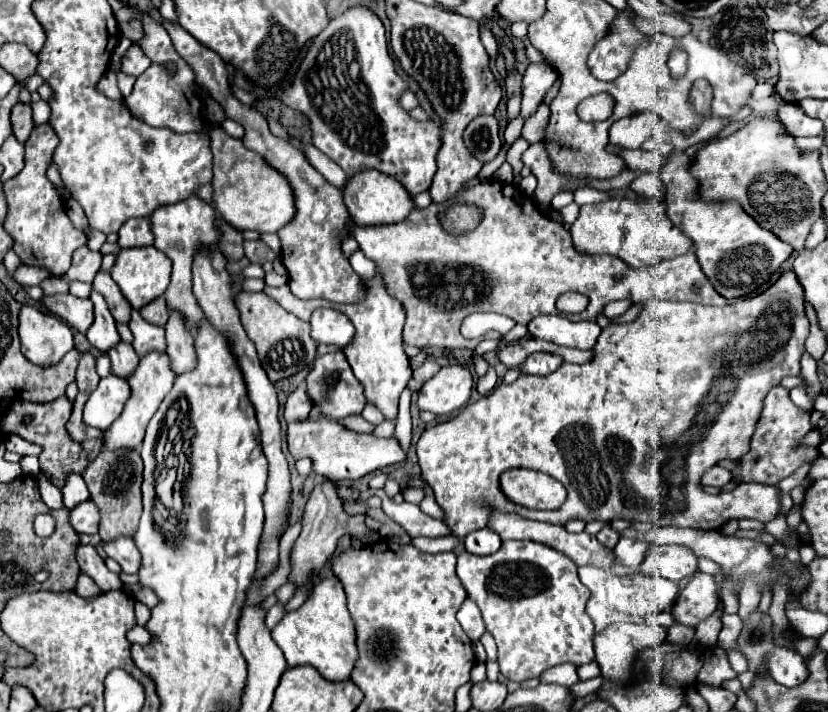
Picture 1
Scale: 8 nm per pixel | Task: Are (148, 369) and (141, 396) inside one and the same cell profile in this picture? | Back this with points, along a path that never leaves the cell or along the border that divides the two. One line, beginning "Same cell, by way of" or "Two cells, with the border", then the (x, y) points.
Same cell, by way of (148, 382)

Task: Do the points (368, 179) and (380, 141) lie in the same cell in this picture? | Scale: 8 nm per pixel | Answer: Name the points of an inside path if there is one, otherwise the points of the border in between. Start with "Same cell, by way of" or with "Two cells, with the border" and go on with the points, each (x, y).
Two cells, with the border (348, 179), (351, 179), (356, 173), (363, 170), (378, 170), (398, 180), (414, 197)

